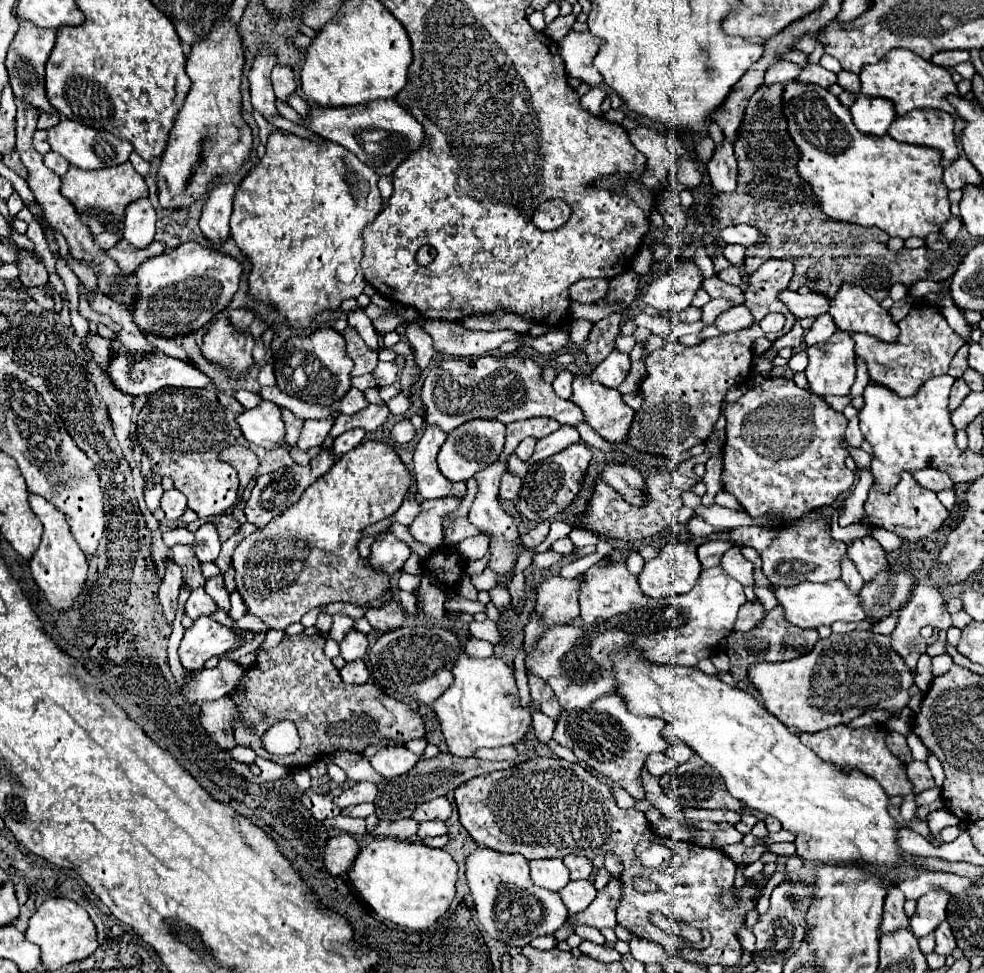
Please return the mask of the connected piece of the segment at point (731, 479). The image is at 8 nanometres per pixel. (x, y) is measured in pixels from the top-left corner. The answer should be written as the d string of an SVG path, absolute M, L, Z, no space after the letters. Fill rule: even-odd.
M770 377L764 385L748 389L742 399L726 403L722 411L728 419L722 485L738 499L750 517L778 515L786 521L794 521L812 509L832 505L840 493L850 491L854 485L854 473L844 465L848 449L842 441L848 419L844 413L834 411L822 397L800 389L792 379Z

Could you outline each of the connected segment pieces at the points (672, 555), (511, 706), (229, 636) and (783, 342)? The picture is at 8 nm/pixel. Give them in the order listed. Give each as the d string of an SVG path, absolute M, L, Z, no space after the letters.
M676 541L660 547L658 557L644 565L638 581L646 595L662 599L690 591L698 581L700 571L702 565L696 555L696 545Z
M462 653L454 663L454 683L434 701L448 751L458 757L470 757L478 747L514 745L526 739L532 729L532 715L522 709L514 671L500 659L474 659Z
M198 617L190 629L186 629L180 643L180 661L190 671L200 671L204 661L222 655L234 647L242 647L254 641L256 631L234 631L226 625L216 623L210 617Z
M796 321L796 323L792 325L792 329L790 329L786 335L778 337L778 339L772 343L772 349L766 351L762 357L768 357L768 359L776 357L776 351L778 351L780 347L798 347L798 345L802 343L802 335L804 335L804 329L802 329L800 321Z

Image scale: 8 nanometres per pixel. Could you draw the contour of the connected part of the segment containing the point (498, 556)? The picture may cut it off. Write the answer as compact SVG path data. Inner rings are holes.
M496 461L494 465L482 469L482 471L476 475L478 495L476 495L476 499L474 499L474 503L472 503L472 509L470 509L470 513L468 513L468 521L490 535L490 563L488 563L488 569L492 569L492 571L496 573L498 587L508 589L508 585L510 585L508 575L514 573L516 561L518 561L518 557L526 551L526 547L520 543L520 533L518 533L518 529L516 529L512 517L502 509L500 499L498 499L498 483L500 483L500 477L502 477L504 471L506 471L506 467L504 467L500 461Z

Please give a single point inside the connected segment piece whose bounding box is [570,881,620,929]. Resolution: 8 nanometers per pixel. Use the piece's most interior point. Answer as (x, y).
(602, 913)

